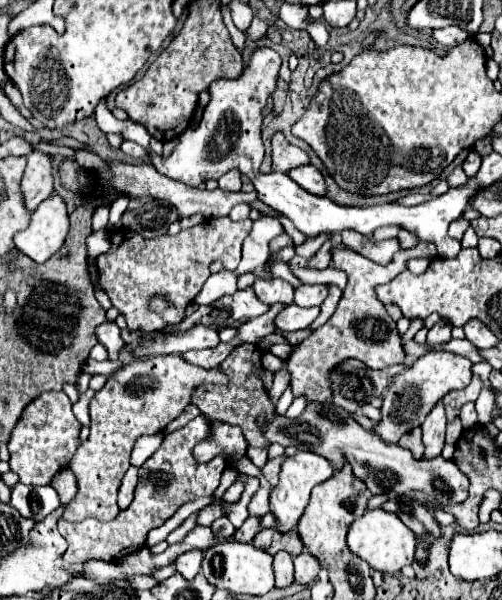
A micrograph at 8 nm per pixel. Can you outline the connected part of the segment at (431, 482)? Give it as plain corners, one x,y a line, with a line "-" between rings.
309,403
297,419
289,419
277,411
273,411
271,419
267,419
267,415
259,415
257,425
269,443
279,443
283,447
293,445
303,451
319,453
333,461
335,467
341,467
343,459
347,459
353,467
353,475
363,479
373,495
391,491
397,495
423,491
429,497
437,497
441,503
461,503
467,499
469,477
451,459
413,459
409,449
383,443
377,435
365,431
349,413
333,403

